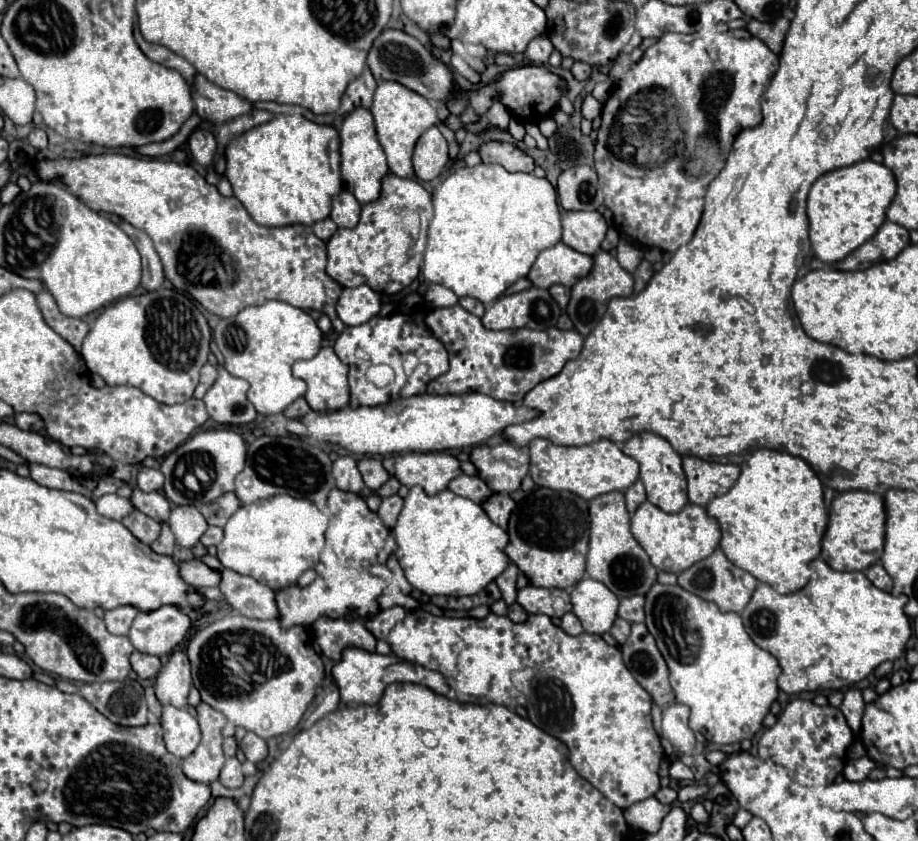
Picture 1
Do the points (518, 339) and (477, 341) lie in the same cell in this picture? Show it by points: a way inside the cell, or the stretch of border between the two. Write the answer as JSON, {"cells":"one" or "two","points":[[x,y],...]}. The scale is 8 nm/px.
{"cells":"one","points":[[502,339]]}

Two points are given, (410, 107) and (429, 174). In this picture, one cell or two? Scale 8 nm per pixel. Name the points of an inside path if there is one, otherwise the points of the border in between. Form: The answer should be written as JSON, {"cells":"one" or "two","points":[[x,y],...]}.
{"cells":"two","points":[[414,174],[412,156],[416,142],[428,128],[437,126]]}

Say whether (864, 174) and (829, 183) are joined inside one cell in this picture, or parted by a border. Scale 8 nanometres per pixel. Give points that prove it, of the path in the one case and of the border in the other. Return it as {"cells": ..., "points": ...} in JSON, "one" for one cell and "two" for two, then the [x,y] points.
{"cells":"one","points":[[852,176],[833,184]]}

